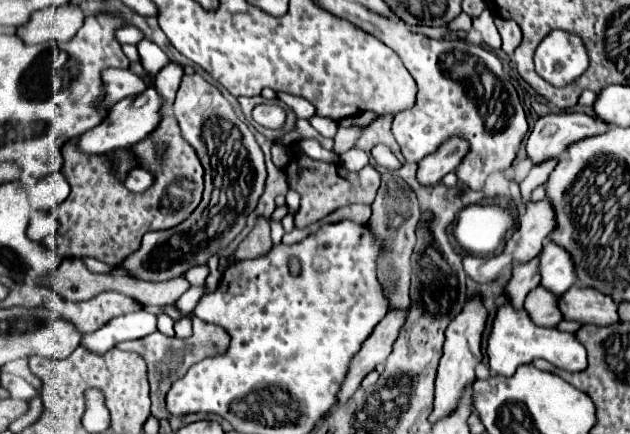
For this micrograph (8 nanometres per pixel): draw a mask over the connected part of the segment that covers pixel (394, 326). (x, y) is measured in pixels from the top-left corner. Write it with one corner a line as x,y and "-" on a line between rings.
390,309
386,317
376,325
372,335
364,341
360,353
350,363
350,371
344,379
344,387
340,389
340,403
346,403
356,389
360,387
362,379
378,365
384,363
392,351
392,345
398,337
400,327
404,325
408,309

